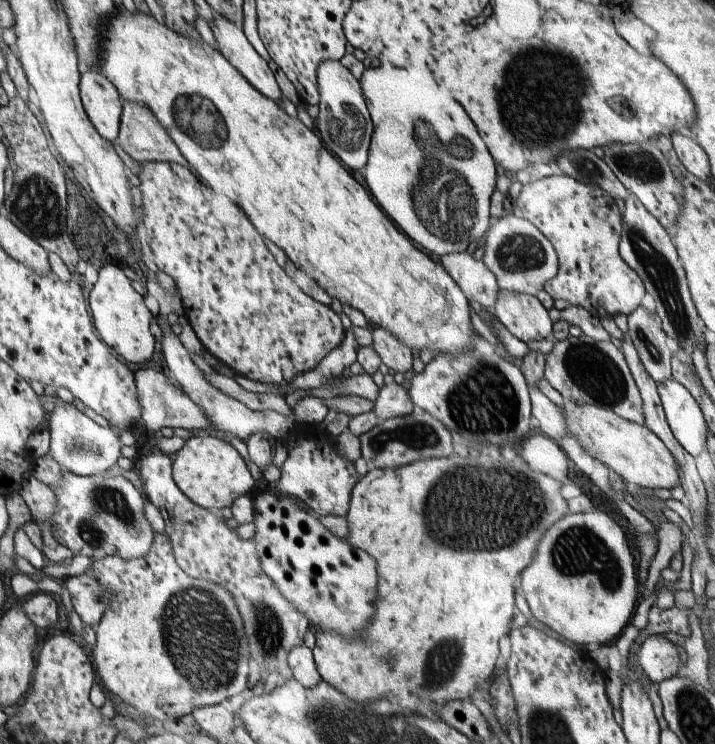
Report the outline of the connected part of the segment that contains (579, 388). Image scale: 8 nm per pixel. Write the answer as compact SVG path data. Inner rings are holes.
M586 334L554 339L553 350L545 355L544 378L570 402L608 408L626 420L645 424L640 390L624 353L612 341L594 340Z

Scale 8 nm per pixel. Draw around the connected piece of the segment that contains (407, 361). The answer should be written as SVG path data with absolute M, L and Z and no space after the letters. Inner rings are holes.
M382 326L372 332L372 348L379 353L380 360L394 372L402 372L408 377L412 374L413 360L412 351L406 344L402 344L392 332L384 330Z

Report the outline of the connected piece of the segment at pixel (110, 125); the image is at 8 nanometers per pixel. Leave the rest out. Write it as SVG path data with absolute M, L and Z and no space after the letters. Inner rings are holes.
M92 68L83 74L80 83L84 108L96 132L106 140L118 139L122 126L123 101L115 85L99 69Z

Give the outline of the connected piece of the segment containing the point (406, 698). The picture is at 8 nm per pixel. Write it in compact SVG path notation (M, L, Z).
M450 456L450 458L424 458L412 464L404 464L398 468L374 468L359 479L356 486L352 489L349 502L349 511L345 516L348 522L350 534L348 542L370 556L374 556L379 562L379 595L376 596L376 616L372 616L368 628L360 632L356 638L344 638L334 630L315 631L316 644L313 648L313 657L316 668L321 678L332 684L338 692L343 692L350 700L358 704L368 704L374 700L386 698L388 702L394 704L396 712L408 716L408 714L436 716L440 706L452 700L468 699L469 696L475 696L478 686L486 682L492 672L494 664L498 658L498 644L500 638L508 632L508 626L514 618L514 582L520 578L521 572L528 568L536 544L540 536L563 516L569 514L564 502L564 496L558 494L560 482L555 478L534 472L520 456L508 466L504 462L500 468L484 468L476 458L460 458L460 456Z

